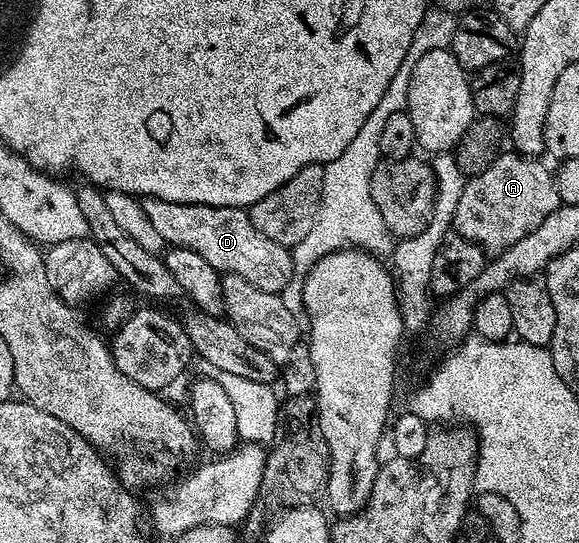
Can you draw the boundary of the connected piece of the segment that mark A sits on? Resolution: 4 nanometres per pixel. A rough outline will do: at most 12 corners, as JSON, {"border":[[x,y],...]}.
{"border":[[502,152],[451,226],[496,256],[561,205],[552,169]]}

